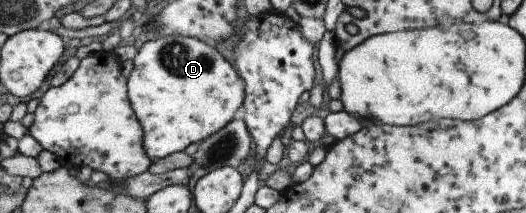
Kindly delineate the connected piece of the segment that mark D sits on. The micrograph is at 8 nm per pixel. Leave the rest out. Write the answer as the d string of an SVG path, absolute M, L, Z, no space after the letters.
M165 35L145 42L132 61L133 68L126 79L126 94L131 111L141 126L143 153L151 164L165 156L184 151L190 144L201 143L224 128L242 107L243 82L211 44L192 37Z

